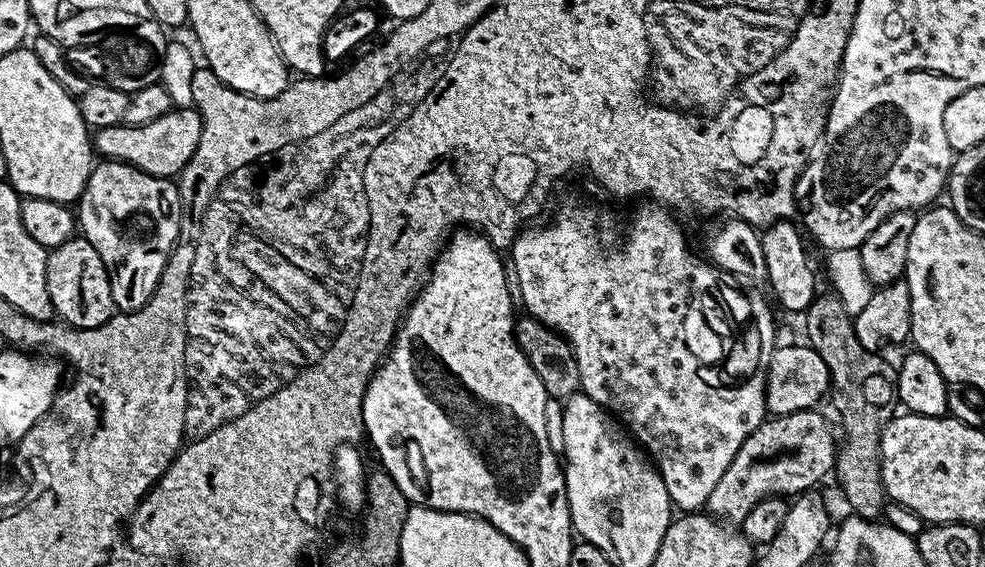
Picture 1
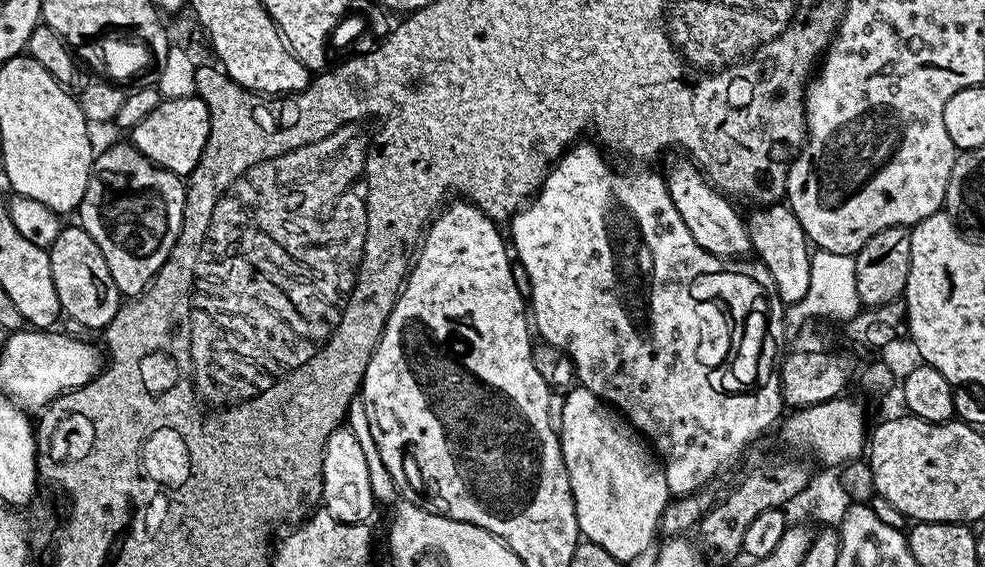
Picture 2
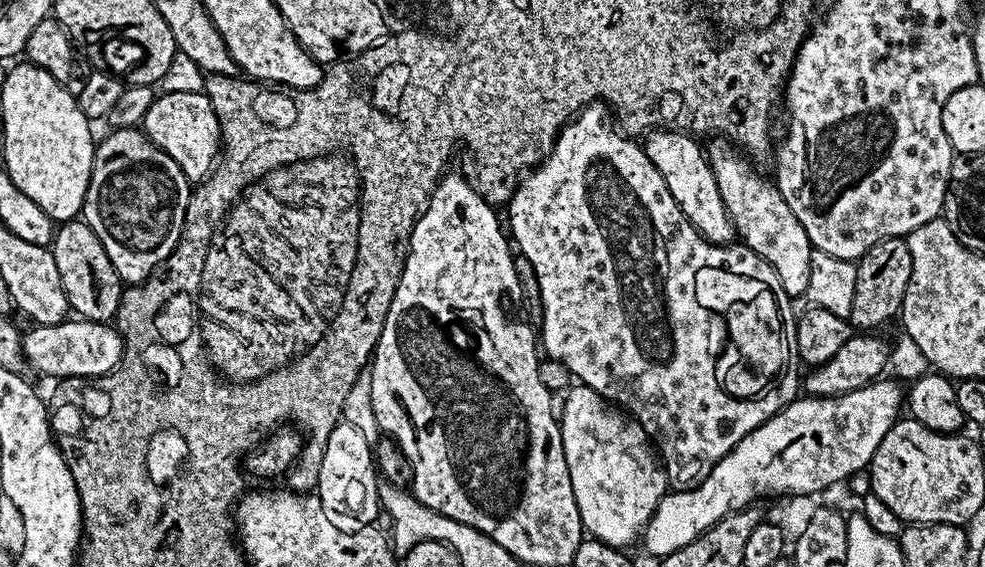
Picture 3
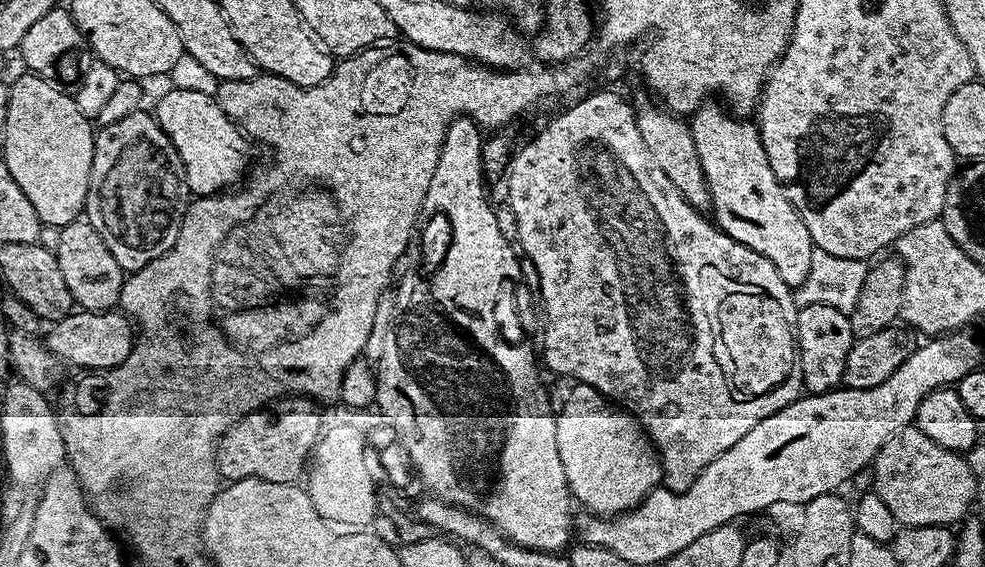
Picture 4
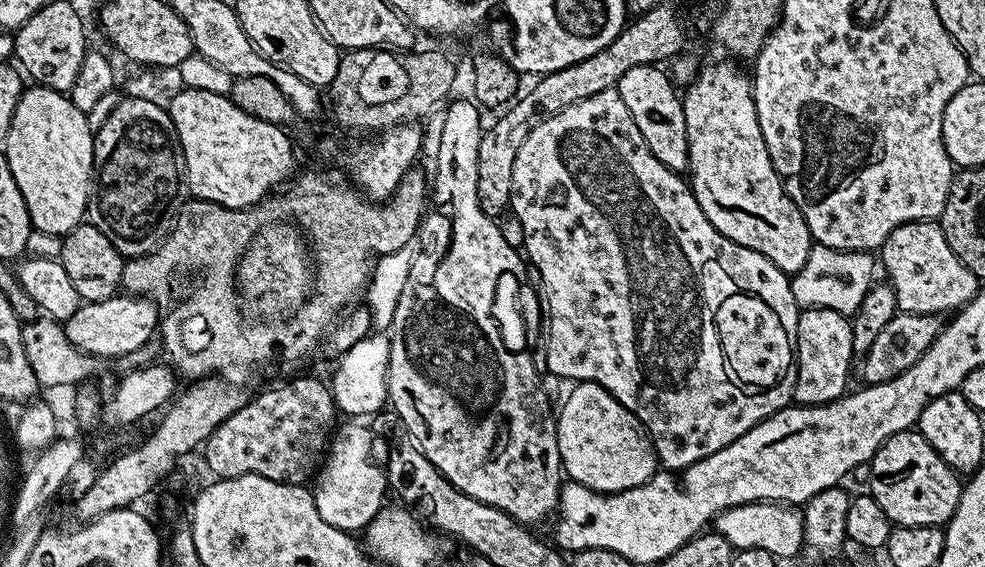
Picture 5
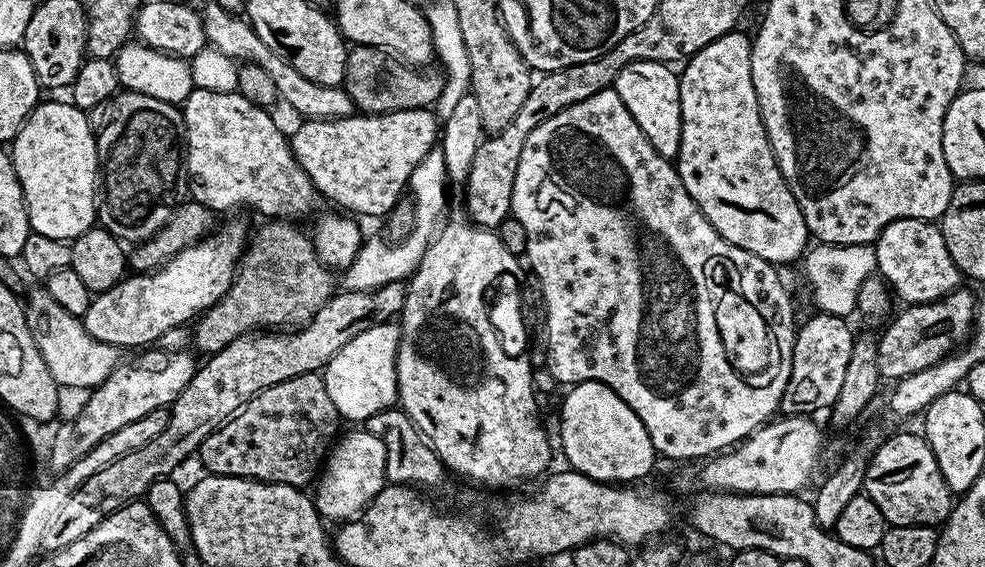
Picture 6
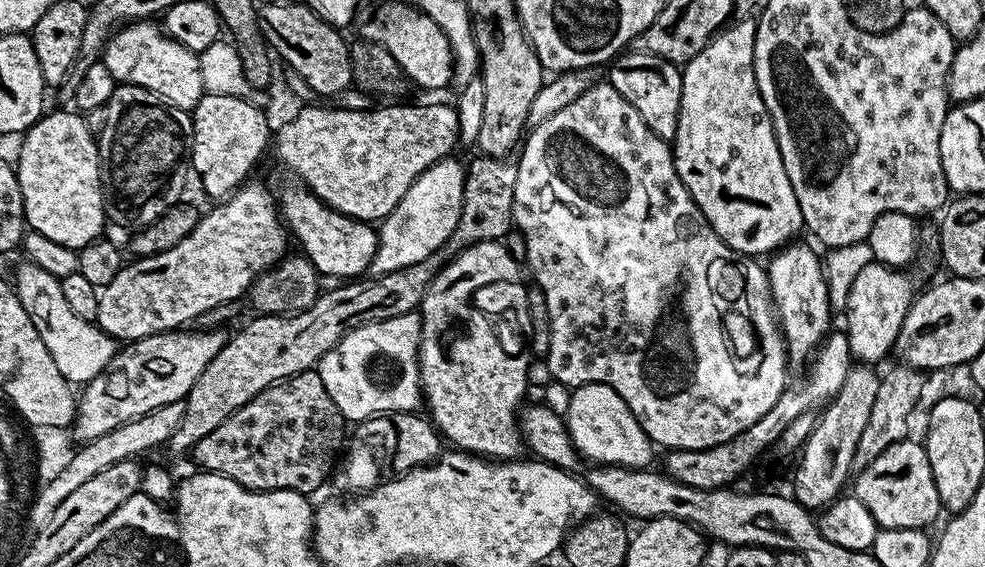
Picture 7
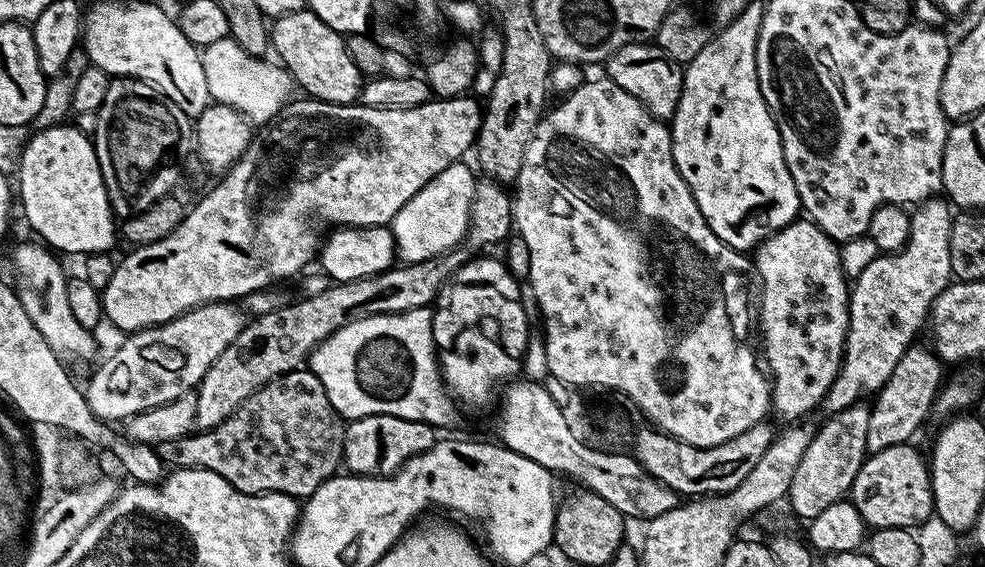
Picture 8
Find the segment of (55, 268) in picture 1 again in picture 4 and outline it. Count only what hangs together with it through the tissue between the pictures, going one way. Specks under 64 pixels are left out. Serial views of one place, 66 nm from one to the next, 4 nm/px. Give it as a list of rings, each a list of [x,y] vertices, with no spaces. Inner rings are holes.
[[[87,219],[71,220],[65,228],[59,229],[60,236],[54,243],[58,270],[62,270],[62,278],[70,290],[73,301],[86,312],[106,312],[115,309],[120,302],[120,291],[126,275],[118,266],[114,254],[110,254],[110,246],[94,230]]]

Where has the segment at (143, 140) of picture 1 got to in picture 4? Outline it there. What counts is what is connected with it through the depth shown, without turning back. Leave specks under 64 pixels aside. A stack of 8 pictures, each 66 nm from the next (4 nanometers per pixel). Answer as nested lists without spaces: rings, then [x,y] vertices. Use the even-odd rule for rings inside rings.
[[[169,87],[167,91],[154,107],[154,115],[182,158],[189,193],[193,197],[214,196],[223,193],[229,186],[239,185],[249,171],[249,141],[244,133],[213,97],[174,87]]]

